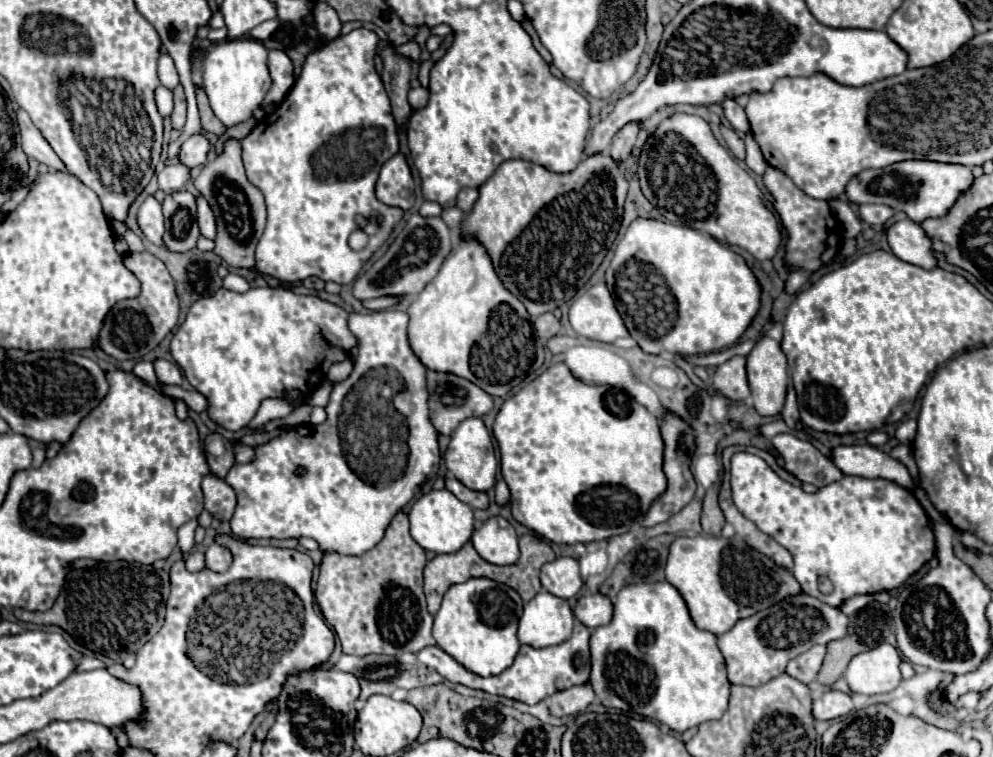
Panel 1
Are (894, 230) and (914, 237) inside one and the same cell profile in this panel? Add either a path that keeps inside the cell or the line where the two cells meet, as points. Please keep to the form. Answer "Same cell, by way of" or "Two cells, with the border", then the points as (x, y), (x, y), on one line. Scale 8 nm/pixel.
Same cell, by way of (914, 232)

